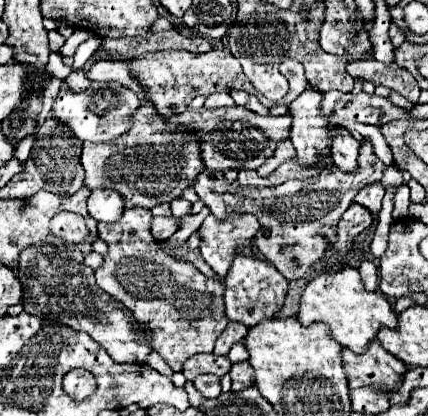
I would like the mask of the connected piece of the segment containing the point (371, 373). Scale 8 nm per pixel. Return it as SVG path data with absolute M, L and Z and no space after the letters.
M374 339L374 343L370 343L362 355L354 355L342 349L342 367L346 371L350 389L372 385L384 391L392 391L406 373L406 365L384 351L378 339Z

